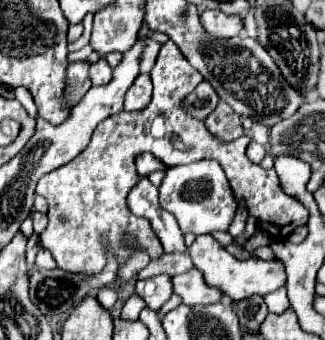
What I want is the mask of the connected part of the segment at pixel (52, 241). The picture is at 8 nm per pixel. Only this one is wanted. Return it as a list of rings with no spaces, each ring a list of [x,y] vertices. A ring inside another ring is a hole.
[[[172,40],[162,46],[160,58],[156,60],[150,76],[153,84],[152,102],[146,108],[136,112],[122,110],[120,114],[108,116],[96,126],[88,148],[80,156],[38,180],[36,194],[42,194],[48,200],[48,226],[40,234],[40,242],[46,250],[50,250],[58,268],[84,274],[102,270],[108,262],[104,242],[108,242],[118,264],[126,264],[130,256],[136,254],[136,250],[146,252],[152,260],[158,260],[164,254],[150,222],[146,218],[134,216],[124,204],[126,196],[141,178],[134,160],[142,152],[156,154],[156,158],[160,158],[166,166],[190,164],[202,158],[218,160],[236,198],[246,200],[250,216],[256,216],[262,224],[262,230],[274,238],[286,238],[294,228],[308,222],[308,210],[298,198],[284,192],[278,182],[278,174],[274,170],[264,170],[246,158],[246,146],[250,144],[246,134],[242,134],[238,140],[224,142],[214,136],[202,120],[192,118],[180,108],[182,98],[190,94],[194,86],[198,86],[202,74],[190,66]],[[174,132],[188,150],[172,148],[170,136]],[[128,236],[134,240],[132,246],[126,244]]]

